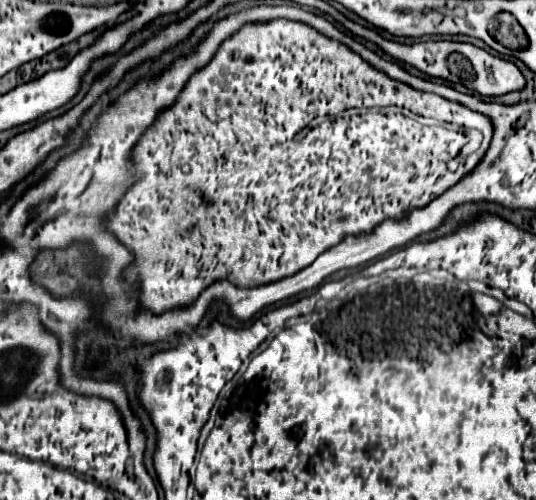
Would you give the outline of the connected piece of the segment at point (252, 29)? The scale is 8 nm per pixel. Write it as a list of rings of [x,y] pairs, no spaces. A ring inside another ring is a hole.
[[[280,18],[268,22],[246,22],[240,30],[236,30],[218,46],[218,50],[206,66],[198,68],[190,76],[190,80],[180,90],[178,100],[172,106],[158,112],[156,120],[142,132],[128,158],[132,184],[114,208],[114,214],[102,218],[102,226],[134,254],[134,260],[122,270],[122,278],[128,284],[128,288],[136,294],[138,312],[150,312],[154,316],[160,316],[176,308],[186,308],[192,302],[196,302],[196,298],[216,280],[228,280],[238,288],[258,288],[264,284],[272,284],[286,276],[298,274],[308,264],[312,264],[322,252],[340,244],[346,236],[372,234],[374,228],[388,218],[404,220],[414,208],[428,206],[432,200],[442,196],[448,188],[452,188],[464,176],[470,174],[470,170],[466,168],[456,172],[448,170],[448,162],[454,160],[460,154],[460,150],[468,144],[470,128],[480,130],[486,144],[490,144],[494,126],[492,120],[484,116],[486,114],[474,112],[460,102],[446,100],[434,92],[416,90],[400,80],[386,76],[384,72],[368,64],[350,46],[316,32],[316,28],[304,22]],[[308,126],[311,129],[307,135],[300,140],[294,140],[294,136]],[[182,168],[184,172],[189,172],[192,168],[192,176],[186,176]],[[202,196],[210,198],[210,206],[202,204]]]

